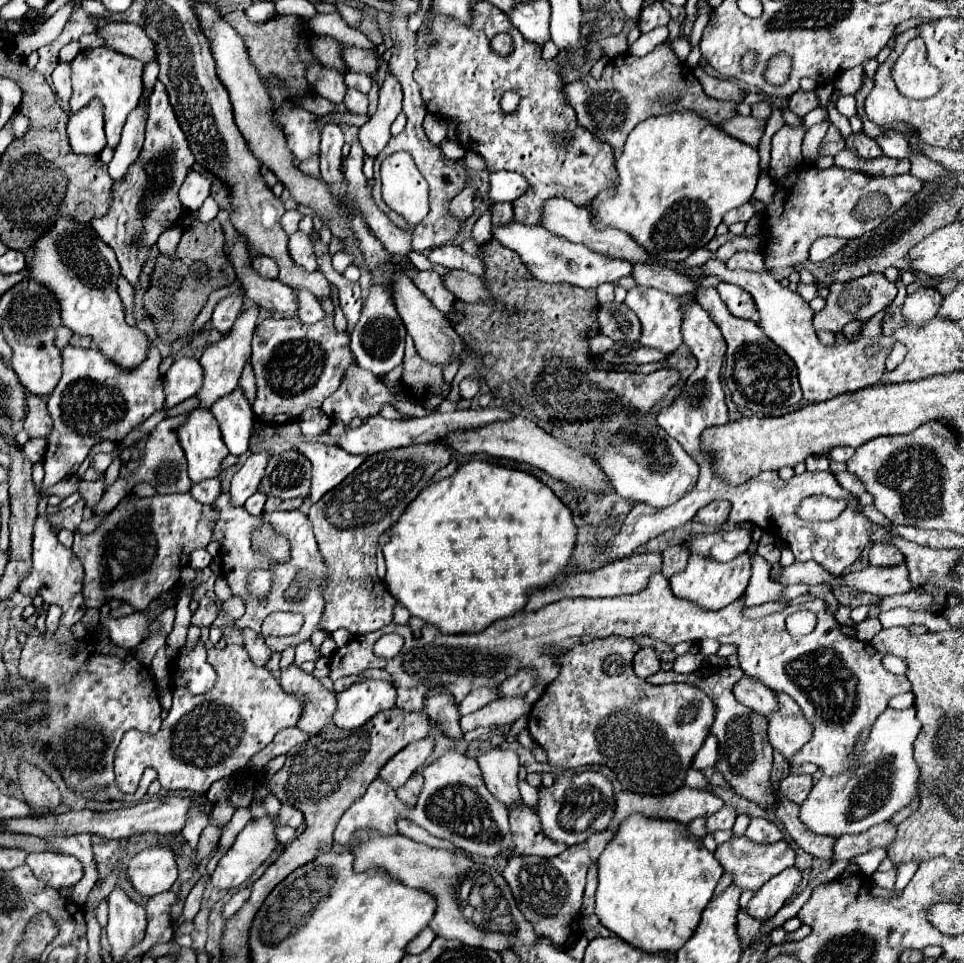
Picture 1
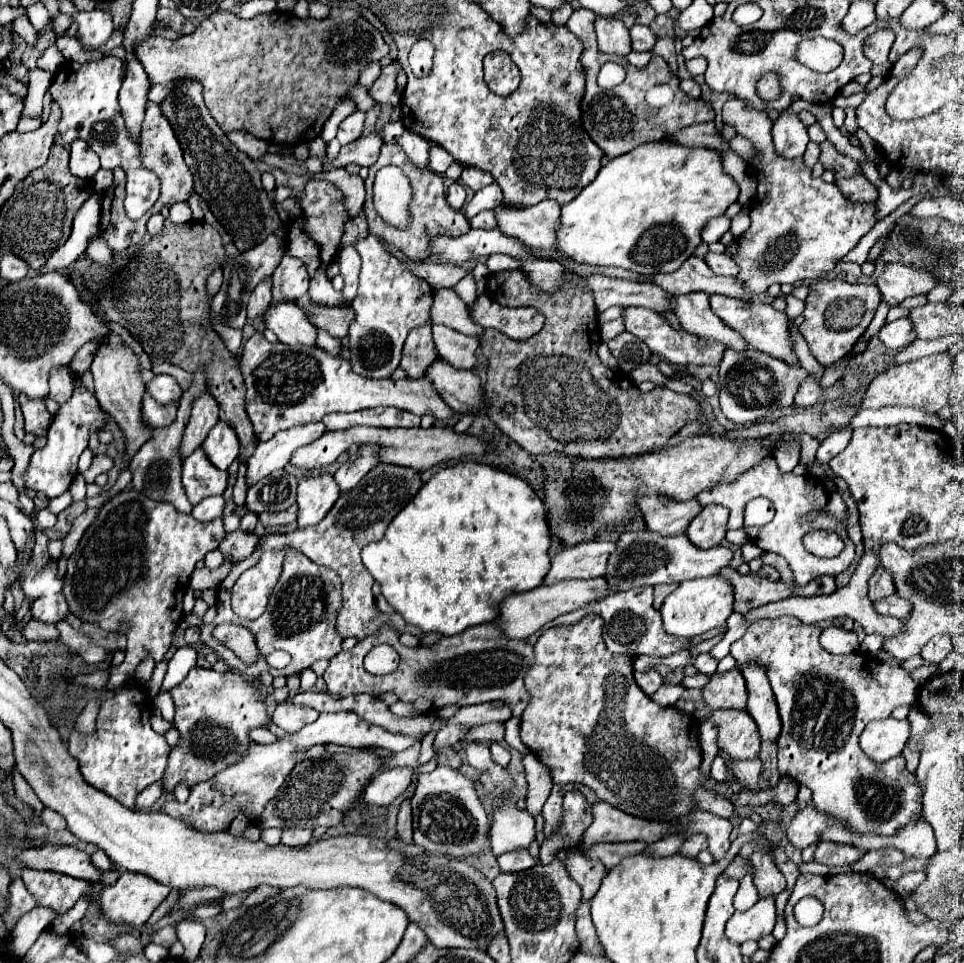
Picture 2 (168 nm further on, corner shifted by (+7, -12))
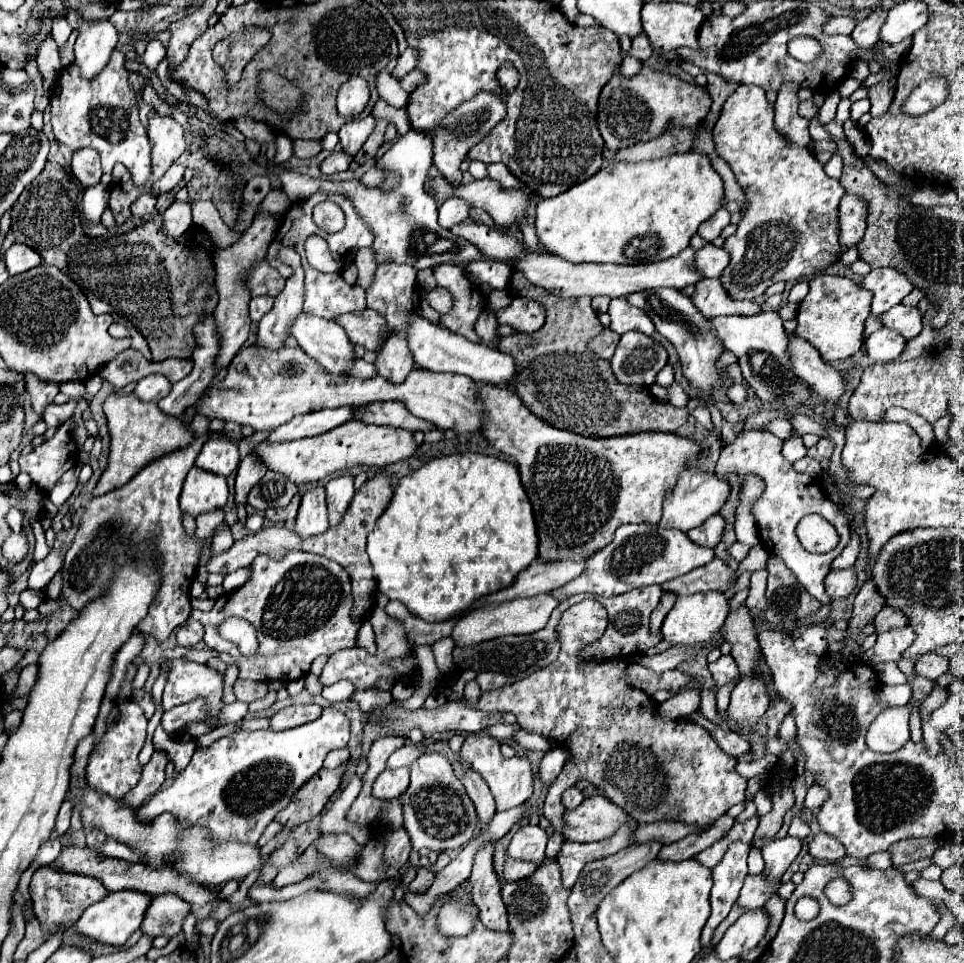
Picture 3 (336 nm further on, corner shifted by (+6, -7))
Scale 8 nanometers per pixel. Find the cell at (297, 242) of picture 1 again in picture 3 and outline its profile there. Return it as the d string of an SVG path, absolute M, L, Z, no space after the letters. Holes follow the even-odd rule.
M282 247L278 259L294 269L292 277L286 281L284 291L274 299L272 311L268 311L258 323L258 341L256 345L264 345L268 349L284 347L288 329L294 319L302 313L304 301L304 269L300 265L300 255L294 247Z

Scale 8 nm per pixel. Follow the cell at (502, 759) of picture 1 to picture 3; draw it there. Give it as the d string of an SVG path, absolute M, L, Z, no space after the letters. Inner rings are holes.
M522 825L508 847L508 855L518 861L530 861L536 867L544 861L544 849L548 843L548 835L540 825Z

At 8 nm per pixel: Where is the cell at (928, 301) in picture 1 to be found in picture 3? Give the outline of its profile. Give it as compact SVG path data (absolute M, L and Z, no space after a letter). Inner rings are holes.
M882 327L868 337L866 355L874 363L890 363L904 351L904 347L906 347L906 339L898 331Z

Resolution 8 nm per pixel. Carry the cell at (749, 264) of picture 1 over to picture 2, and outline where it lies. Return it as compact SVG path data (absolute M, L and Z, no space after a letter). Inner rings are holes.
M709 252L709 254L705 256L705 262L707 262L709 268L711 268L715 274L719 274L719 276L737 276L737 274L739 274L737 262L735 262L731 256Z

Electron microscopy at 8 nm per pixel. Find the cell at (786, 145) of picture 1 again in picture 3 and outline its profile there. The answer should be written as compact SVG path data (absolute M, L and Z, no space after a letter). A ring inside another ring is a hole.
M782 85L782 89L778 91L778 99L776 99L776 129L792 143L806 147L812 137L808 133L808 125L810 121L798 115L798 89L794 89L794 85Z

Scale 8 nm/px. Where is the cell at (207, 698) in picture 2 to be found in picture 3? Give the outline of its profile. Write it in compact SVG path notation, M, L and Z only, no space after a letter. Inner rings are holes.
M174 659L168 663L168 681L164 687L164 709L170 705L182 705L192 699L204 699L208 703L208 723L216 719L222 701L222 673L208 665L200 665L186 659Z

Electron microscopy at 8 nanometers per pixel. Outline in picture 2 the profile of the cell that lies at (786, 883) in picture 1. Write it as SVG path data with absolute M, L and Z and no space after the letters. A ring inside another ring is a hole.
M761 898L745 912L735 912L725 928L729 940L743 944L771 934L775 926L775 898Z

